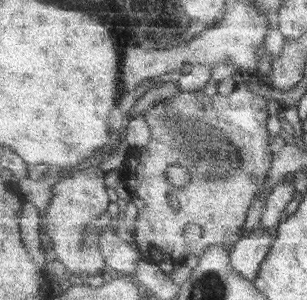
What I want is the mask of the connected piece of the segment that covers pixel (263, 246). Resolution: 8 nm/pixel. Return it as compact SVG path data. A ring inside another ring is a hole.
M259 226L233 246L231 263L246 280L258 278L258 271L271 249L274 234L272 230Z

